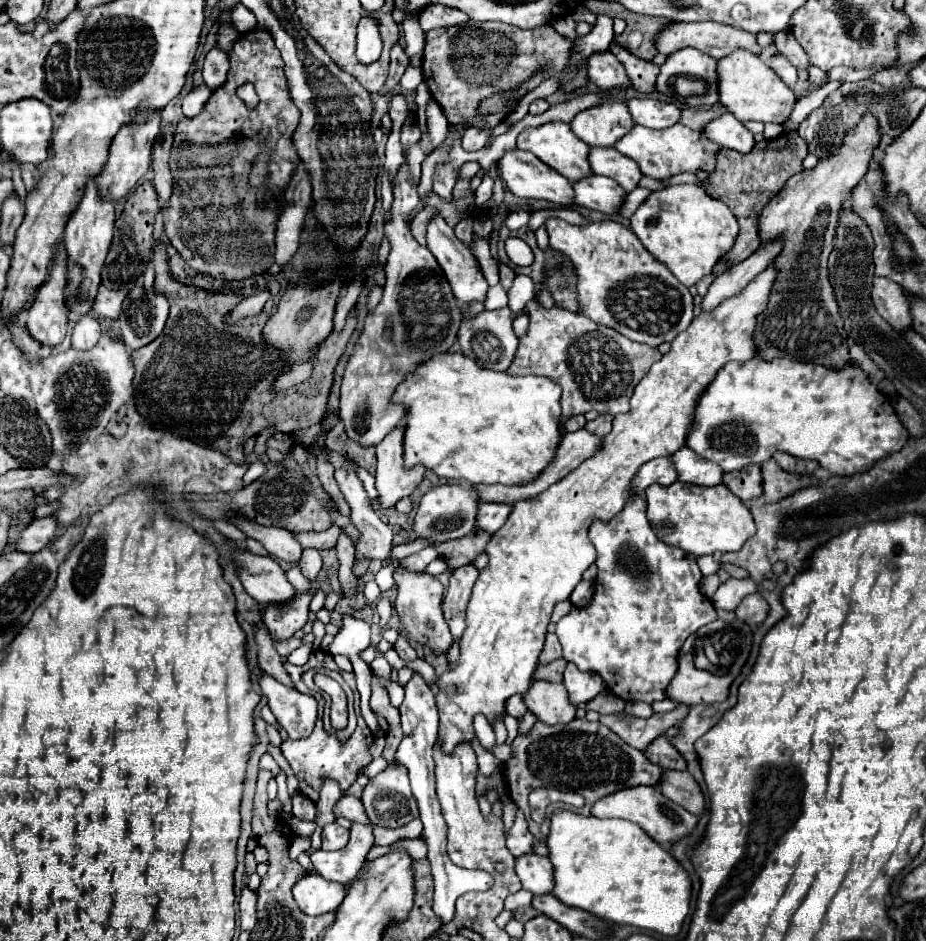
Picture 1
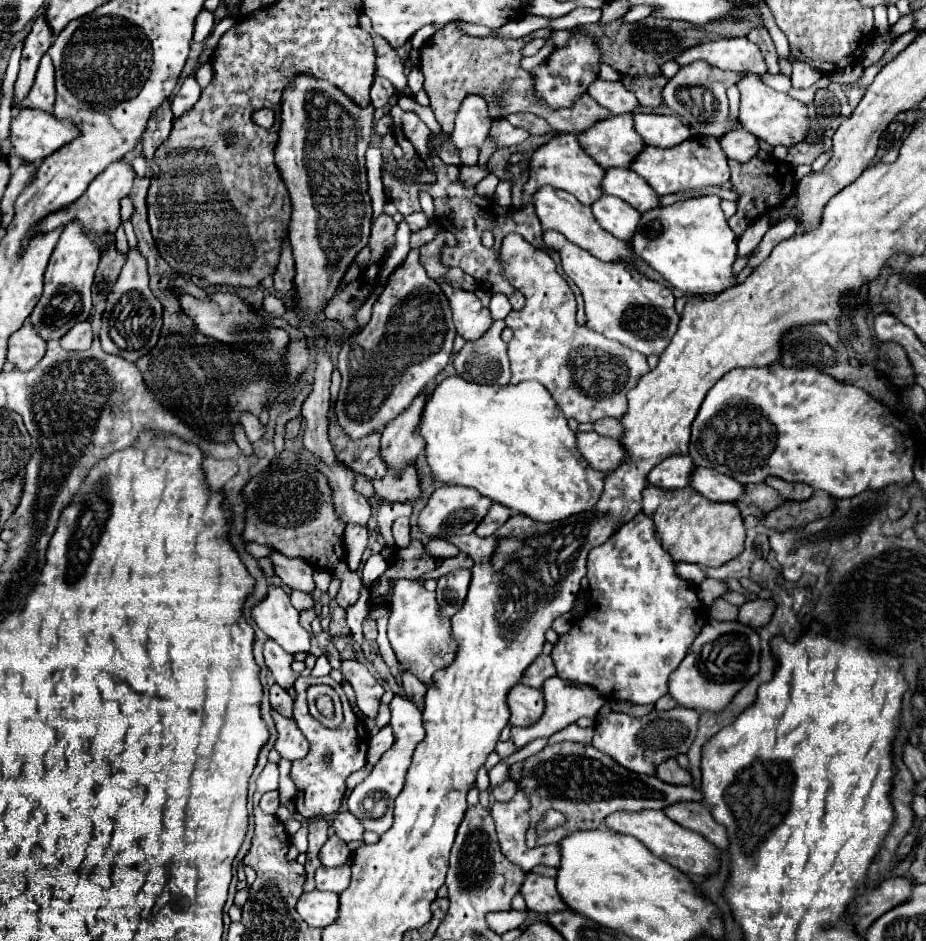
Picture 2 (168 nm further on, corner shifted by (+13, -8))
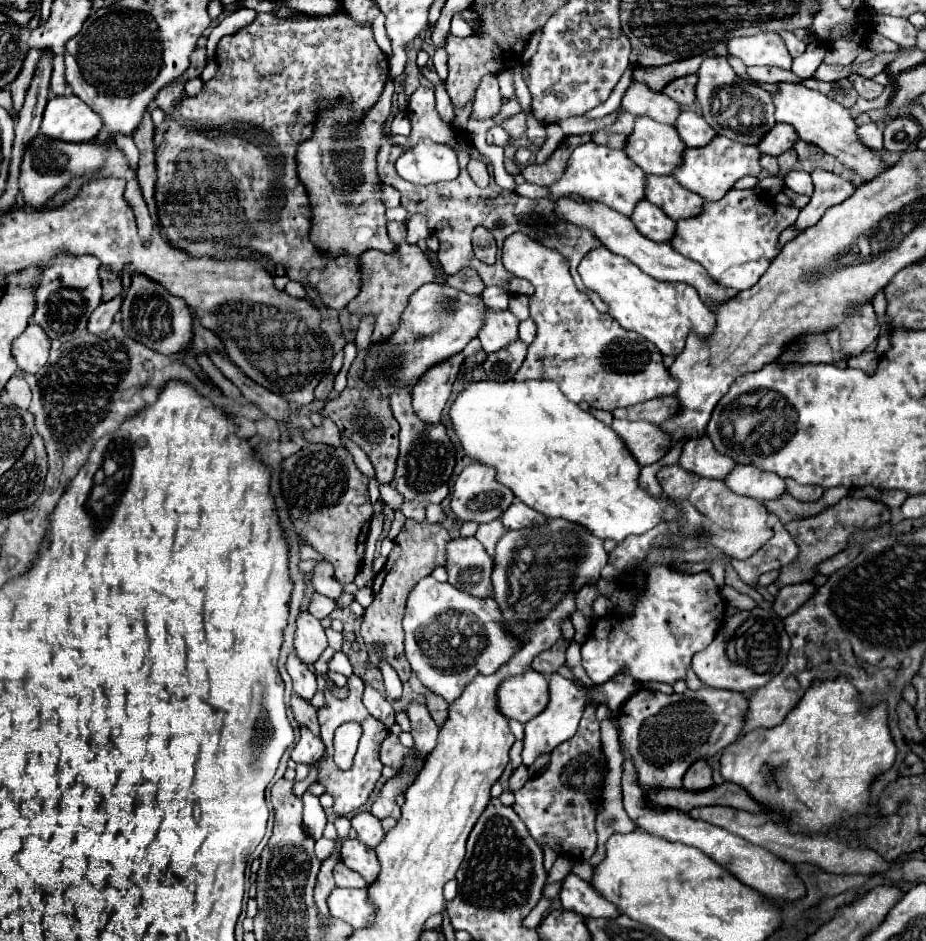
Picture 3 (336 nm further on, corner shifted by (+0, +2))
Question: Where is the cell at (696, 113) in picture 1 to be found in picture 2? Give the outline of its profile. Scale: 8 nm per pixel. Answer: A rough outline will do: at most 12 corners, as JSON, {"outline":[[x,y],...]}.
{"outline":[[735,85],[726,91],[729,112],[737,117],[740,105],[740,93]]}

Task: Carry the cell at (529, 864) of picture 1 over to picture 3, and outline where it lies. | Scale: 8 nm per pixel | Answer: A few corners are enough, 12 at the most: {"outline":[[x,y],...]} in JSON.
{"outline":[[569,873],[559,899],[583,917],[619,915],[587,881]]}

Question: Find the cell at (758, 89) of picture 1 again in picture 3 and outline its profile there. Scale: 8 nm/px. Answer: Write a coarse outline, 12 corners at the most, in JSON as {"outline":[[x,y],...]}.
{"outline":[[777,83],[775,119],[865,181],[887,169],[837,101]]}

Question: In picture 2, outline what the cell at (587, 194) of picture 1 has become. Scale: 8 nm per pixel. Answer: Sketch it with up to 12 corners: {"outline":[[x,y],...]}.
{"outline":[[612,195],[592,205],[596,221],[618,239],[632,239],[642,217]]}

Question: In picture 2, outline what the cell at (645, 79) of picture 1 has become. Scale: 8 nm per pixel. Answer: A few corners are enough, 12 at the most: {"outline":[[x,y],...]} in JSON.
{"outline":[[624,77],[622,83],[638,97],[640,105],[662,105],[662,77]]}

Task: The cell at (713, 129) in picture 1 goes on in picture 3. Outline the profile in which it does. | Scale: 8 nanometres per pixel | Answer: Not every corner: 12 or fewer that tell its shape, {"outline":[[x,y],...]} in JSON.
{"outline":[[777,123],[763,135],[757,149],[781,155],[793,149],[797,135],[785,123]]}

